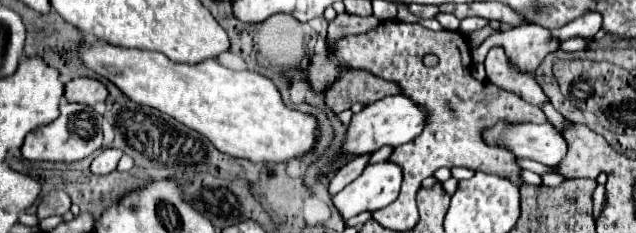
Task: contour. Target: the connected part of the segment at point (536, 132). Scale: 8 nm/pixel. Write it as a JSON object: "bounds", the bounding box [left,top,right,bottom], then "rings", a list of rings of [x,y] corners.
{"bounds":[484,122,568,166],"rings":[[[550,122],[520,124],[516,128],[494,126],[484,132],[488,144],[510,148],[518,158],[530,158],[540,164],[556,166],[568,152],[568,142]]]}

